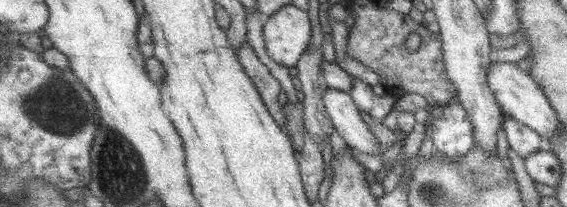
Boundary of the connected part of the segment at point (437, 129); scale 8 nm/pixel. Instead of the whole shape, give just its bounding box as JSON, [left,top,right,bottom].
[427,101,475,159]

